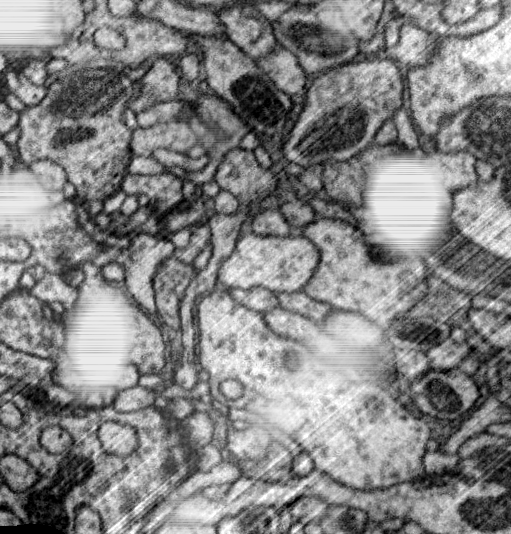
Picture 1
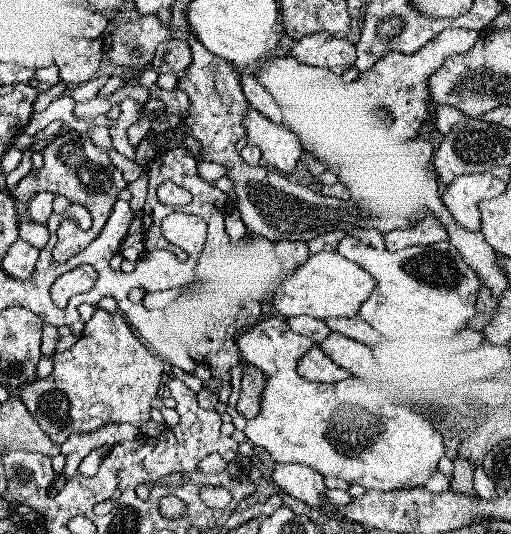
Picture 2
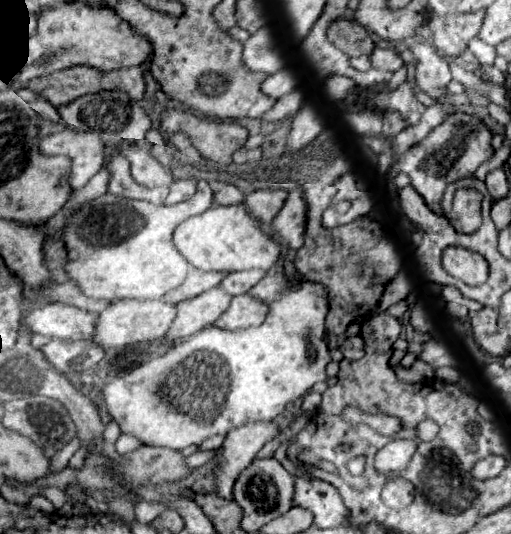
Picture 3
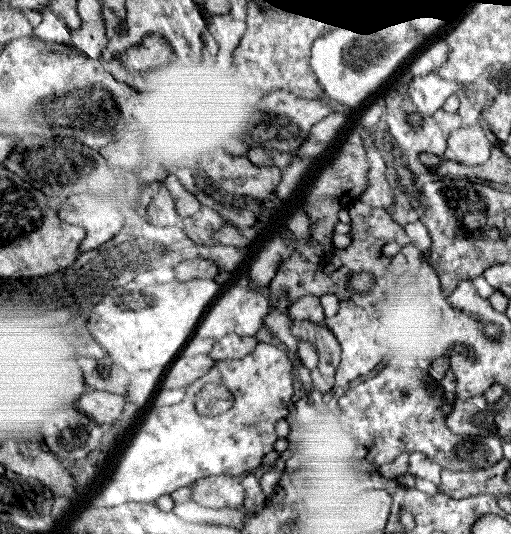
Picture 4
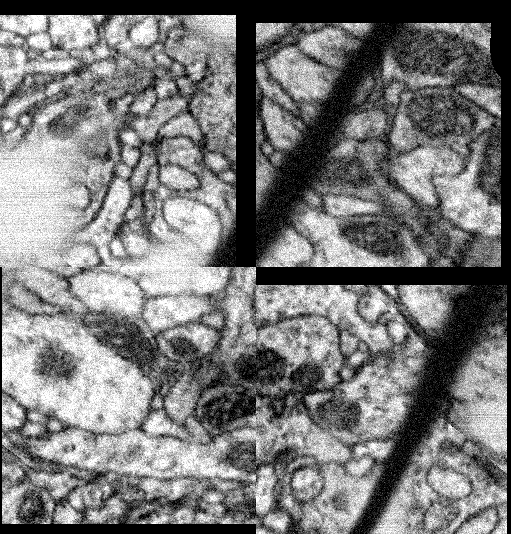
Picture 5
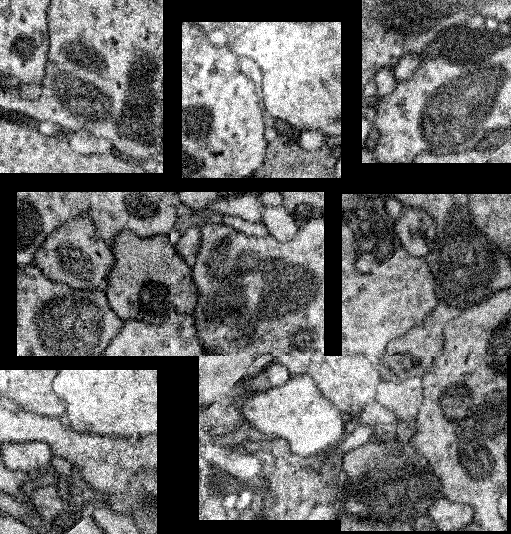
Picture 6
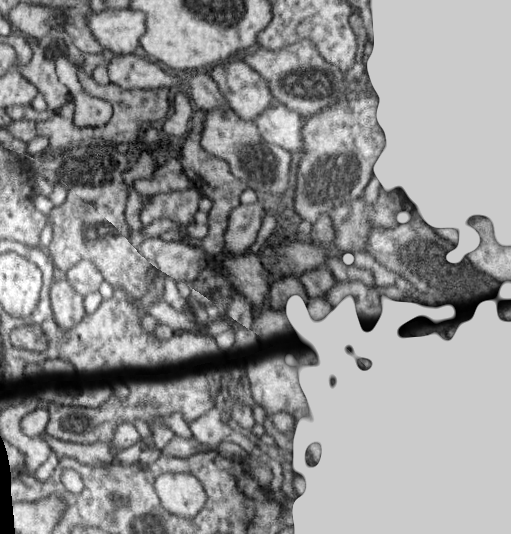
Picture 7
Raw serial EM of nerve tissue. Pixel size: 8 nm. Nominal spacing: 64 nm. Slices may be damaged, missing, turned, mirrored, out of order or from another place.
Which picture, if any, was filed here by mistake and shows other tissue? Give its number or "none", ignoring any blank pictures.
6

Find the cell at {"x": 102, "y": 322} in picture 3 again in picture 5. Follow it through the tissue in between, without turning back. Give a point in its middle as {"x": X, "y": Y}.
{"x": 100, "y": 291}

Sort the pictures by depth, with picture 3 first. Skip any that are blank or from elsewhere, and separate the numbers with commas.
3, 2, 5, 4, 7, 1

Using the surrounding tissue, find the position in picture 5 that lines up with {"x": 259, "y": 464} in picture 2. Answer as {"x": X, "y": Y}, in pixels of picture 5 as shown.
{"x": 457, "y": 417}

